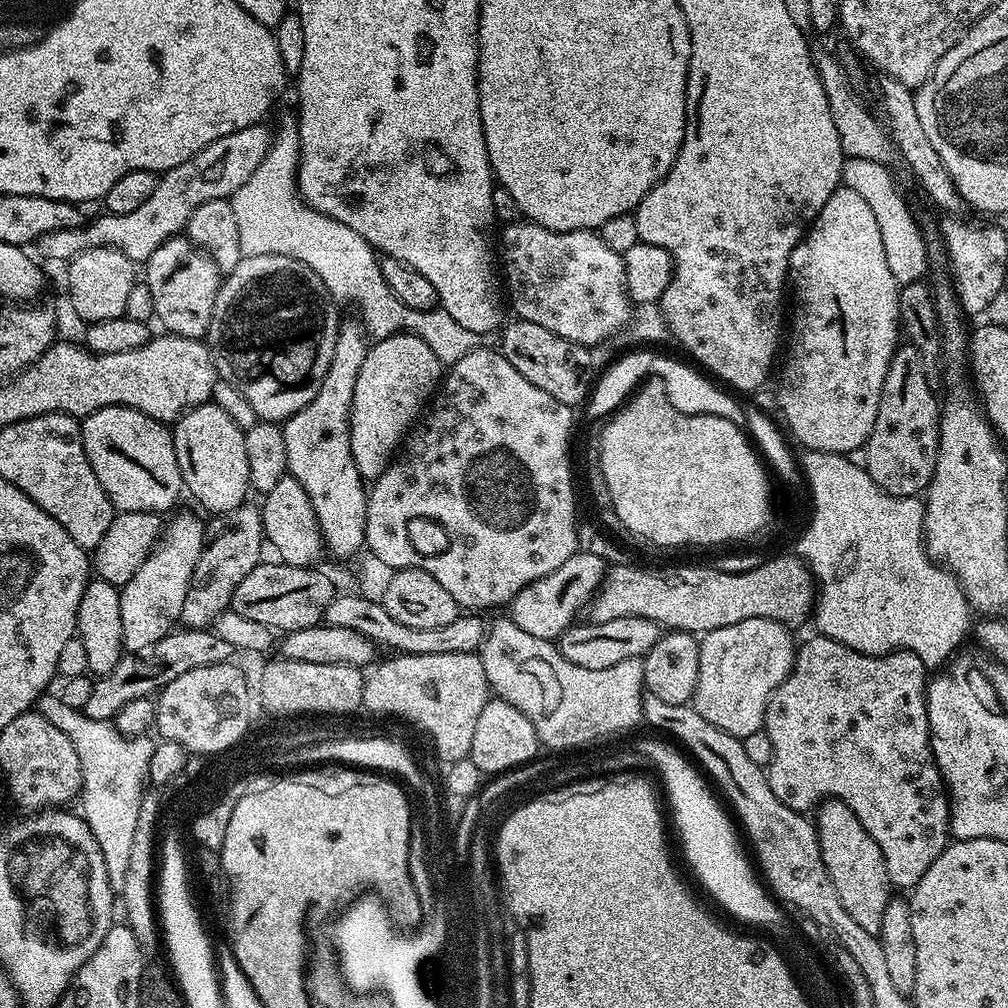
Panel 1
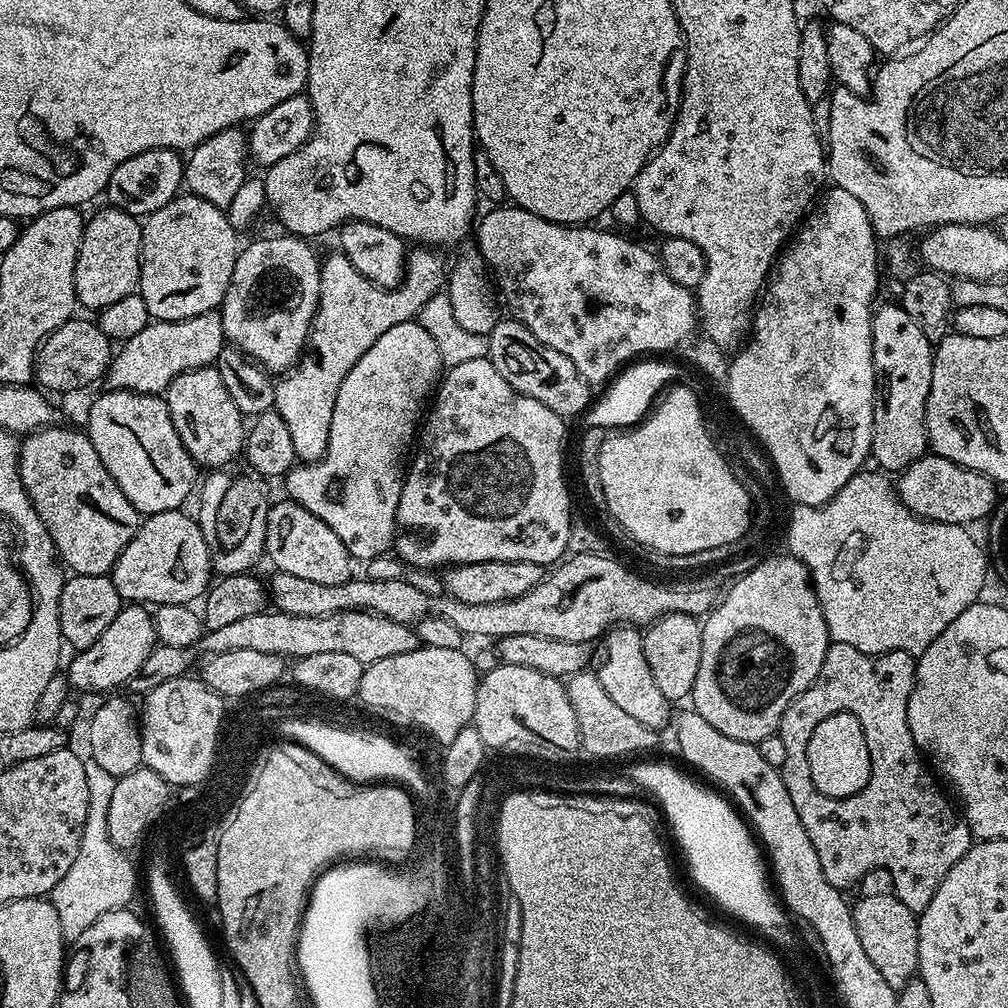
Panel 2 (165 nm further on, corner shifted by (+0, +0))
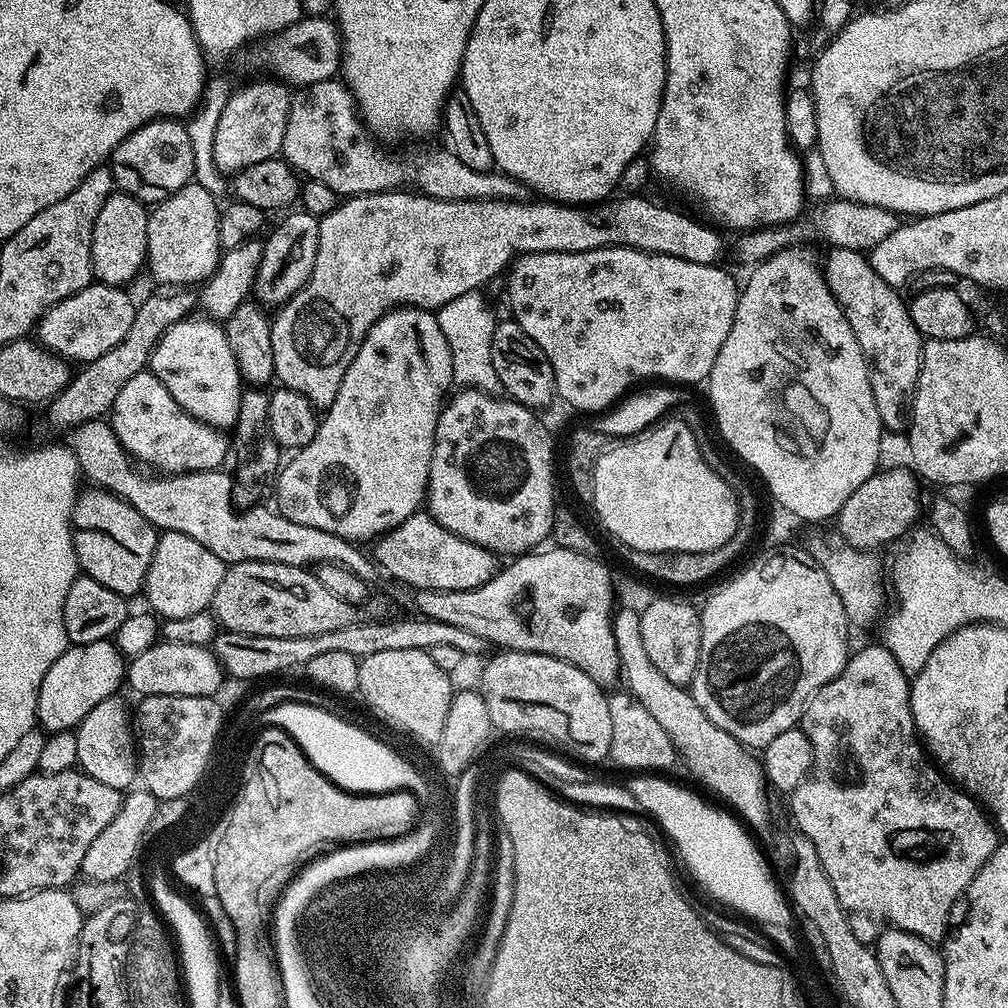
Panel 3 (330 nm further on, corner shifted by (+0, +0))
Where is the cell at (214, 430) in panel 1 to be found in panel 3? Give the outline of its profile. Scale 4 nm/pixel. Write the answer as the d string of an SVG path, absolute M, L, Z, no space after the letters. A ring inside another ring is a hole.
M189 314L174 322L174 326L162 334L158 346L154 346L150 371L170 390L170 398L174 398L186 414L206 422L211 428L235 428L242 381L223 323L203 314Z

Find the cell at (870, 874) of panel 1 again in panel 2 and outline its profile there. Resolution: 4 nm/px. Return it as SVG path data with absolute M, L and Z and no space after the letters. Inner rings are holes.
M891 891L872 892L864 896L860 901L852 904L852 917L854 918L854 930L858 930L858 939L862 941L862 947L866 950L870 962L874 962L878 974L890 982L894 989L905 988L917 975L920 967L918 960L918 916L910 911L906 905L898 899Z

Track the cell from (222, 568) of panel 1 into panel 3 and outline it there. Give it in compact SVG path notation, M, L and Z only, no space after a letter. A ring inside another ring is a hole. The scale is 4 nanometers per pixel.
M248 386L240 393L240 405L238 406L238 418L235 428L231 429L230 448L236 465L230 468L232 475L232 498L240 506L256 506L261 503L264 495L273 491L277 475L282 467L282 449L276 443L274 434L270 434L270 402L269 393L256 386Z

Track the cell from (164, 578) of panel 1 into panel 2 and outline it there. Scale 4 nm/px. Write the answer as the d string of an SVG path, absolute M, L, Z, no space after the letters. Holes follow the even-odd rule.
M125 603L120 613L102 630L98 642L88 648L79 649L72 661L67 661L66 675L73 689L89 688L92 692L111 693L120 690L131 676L140 672L140 667L147 665L152 659L152 651L158 647L156 639L156 621L153 613L145 605Z

